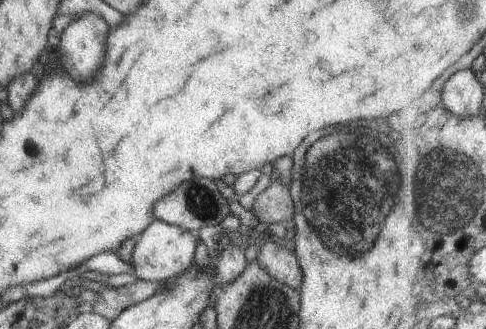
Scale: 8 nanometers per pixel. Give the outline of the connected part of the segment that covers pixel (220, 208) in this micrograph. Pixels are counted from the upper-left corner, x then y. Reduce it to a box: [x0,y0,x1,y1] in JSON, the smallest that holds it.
[153,177,231,231]

